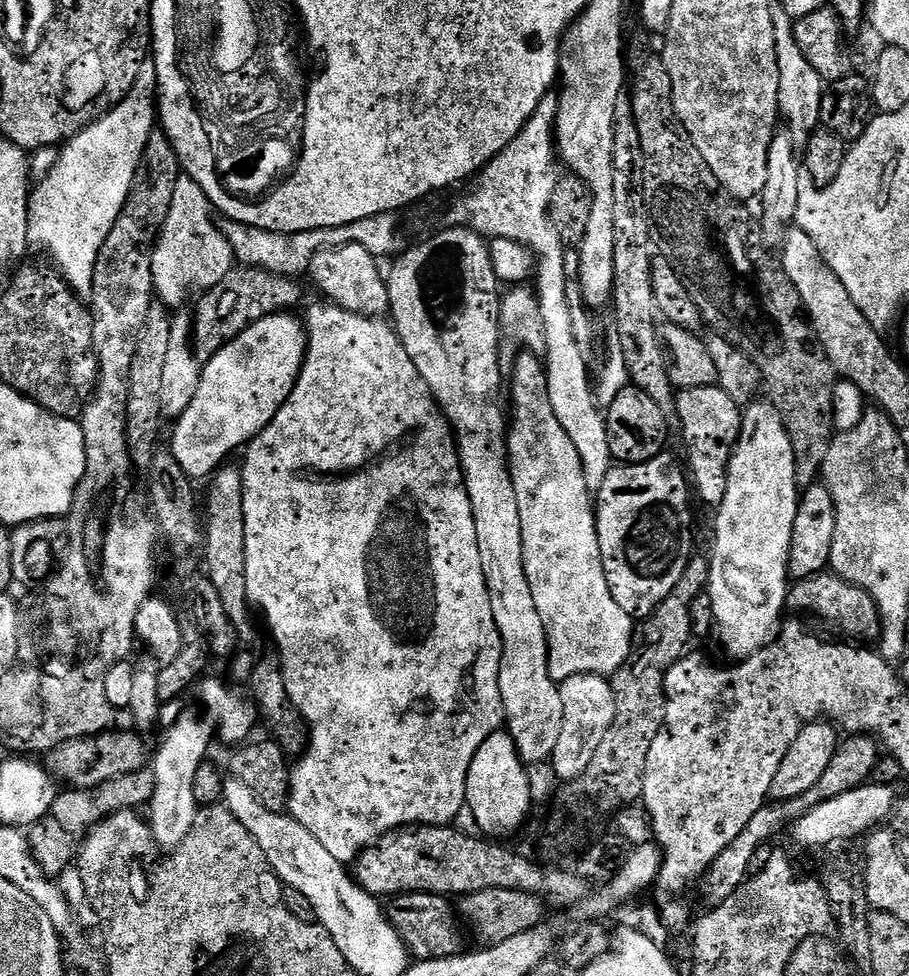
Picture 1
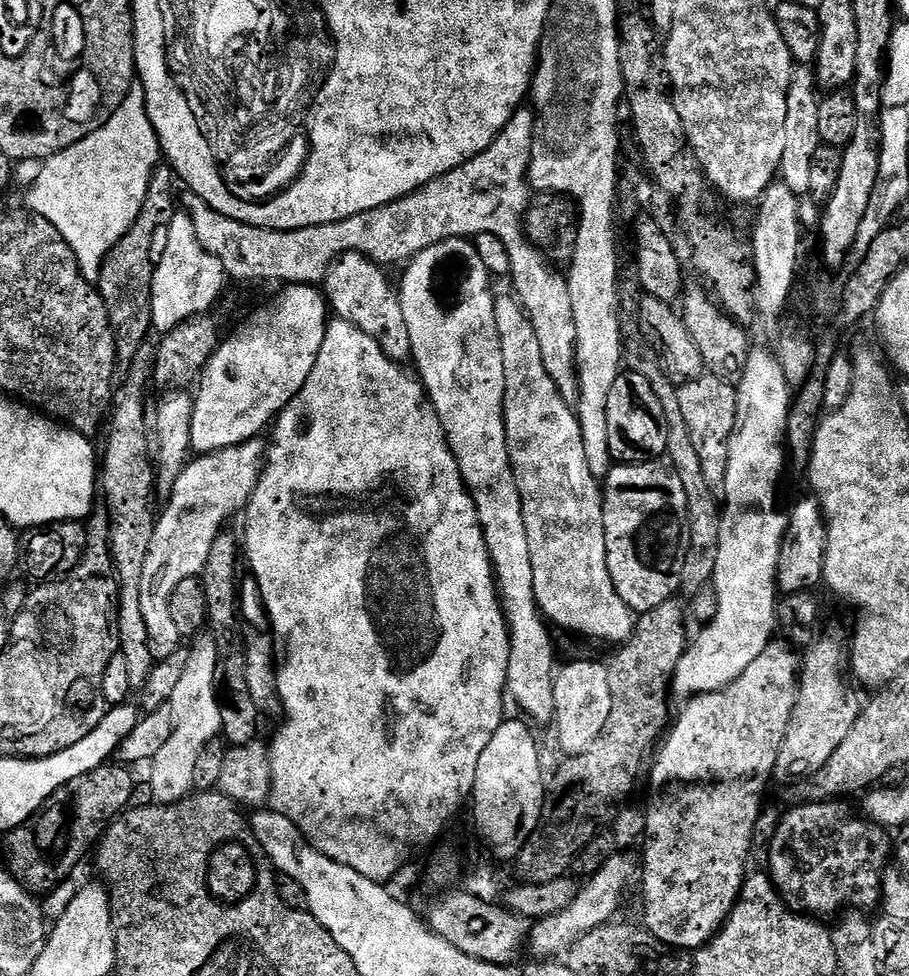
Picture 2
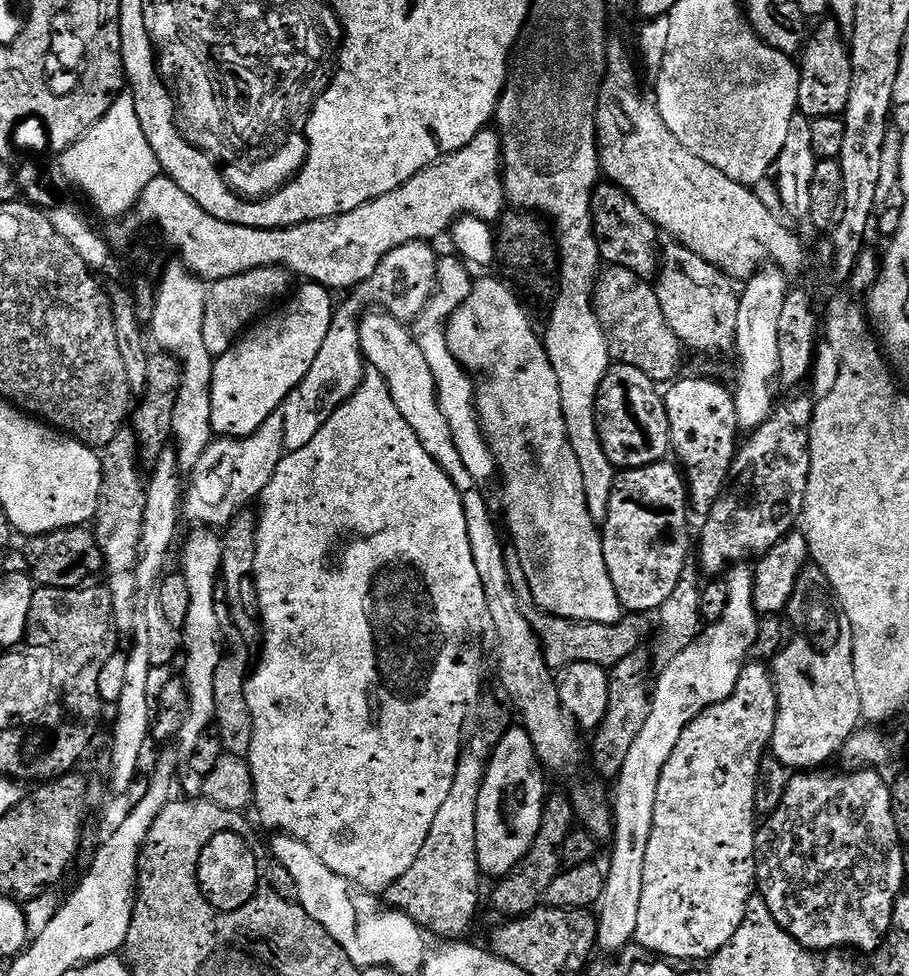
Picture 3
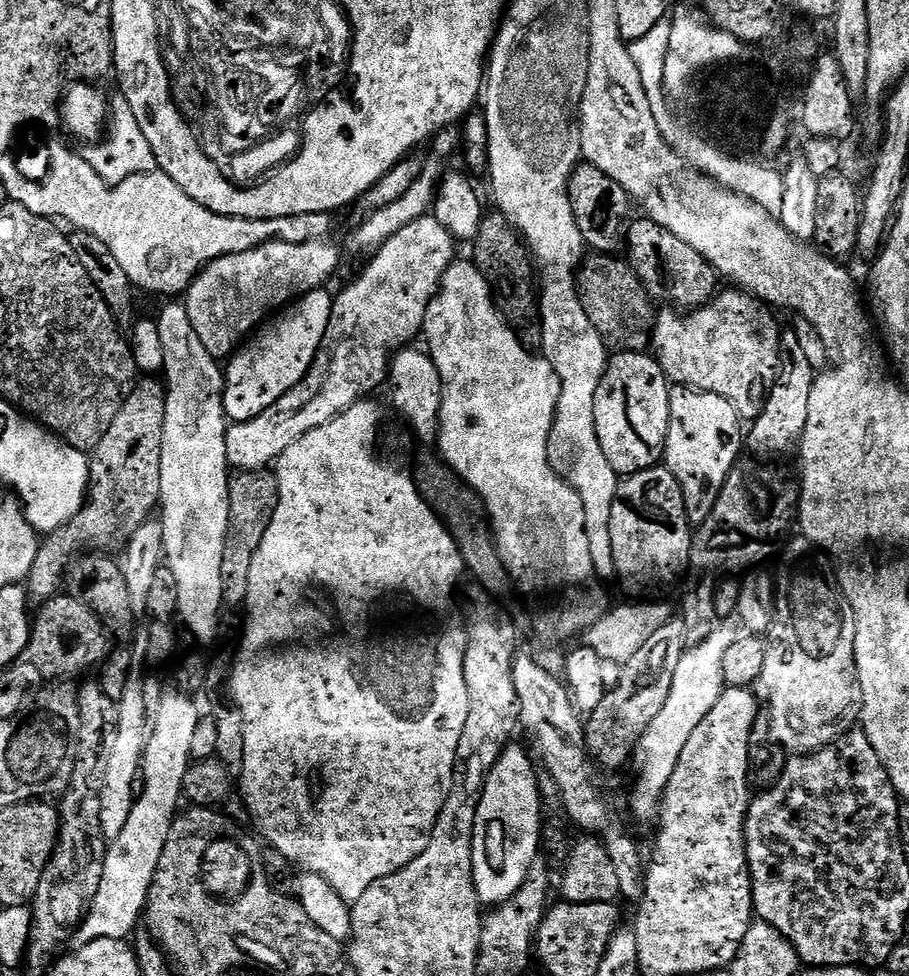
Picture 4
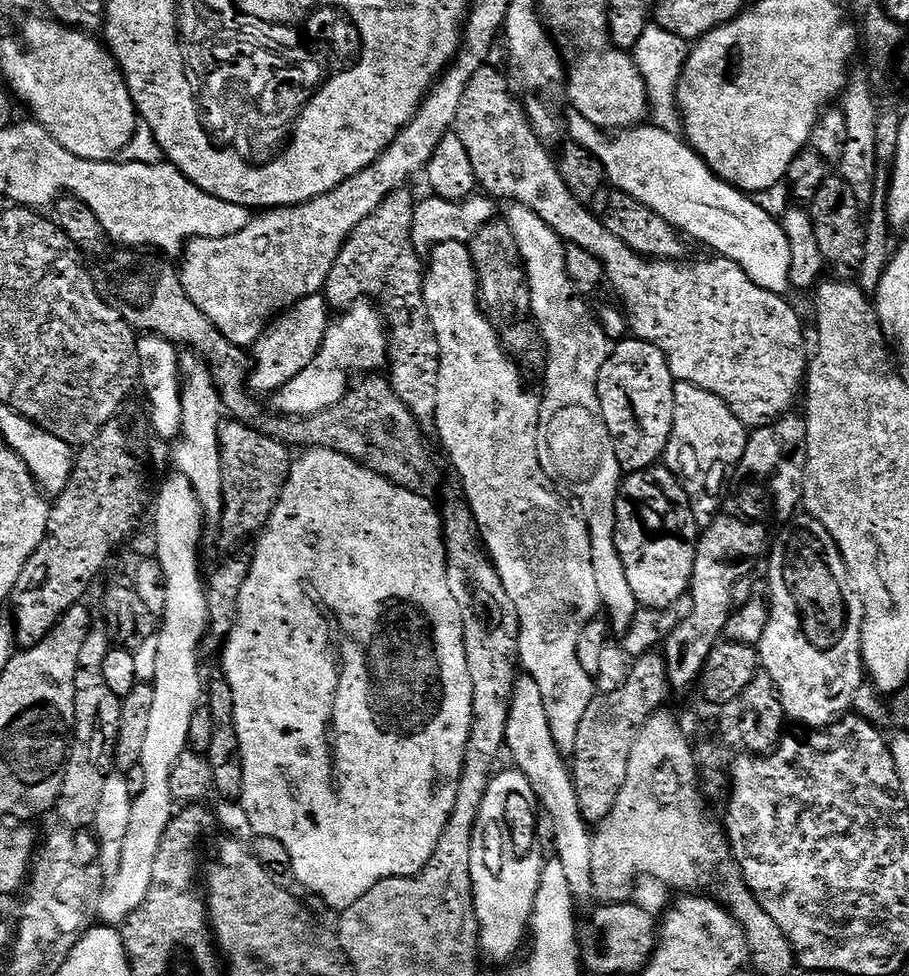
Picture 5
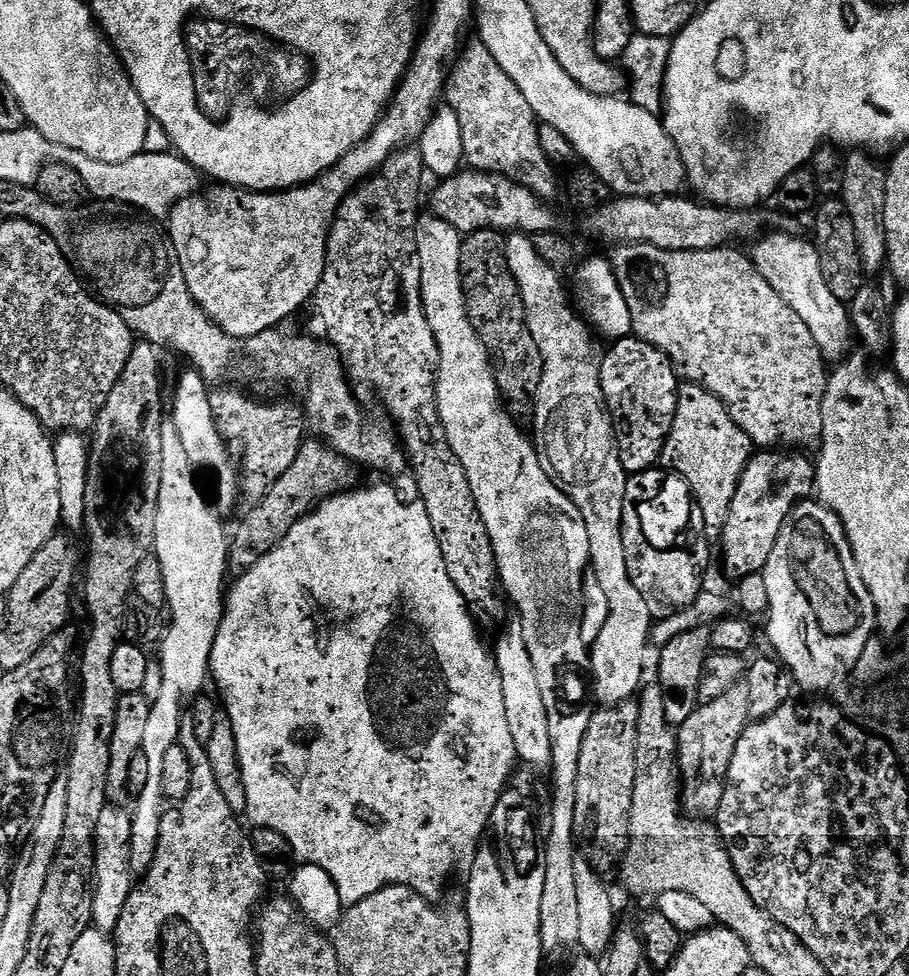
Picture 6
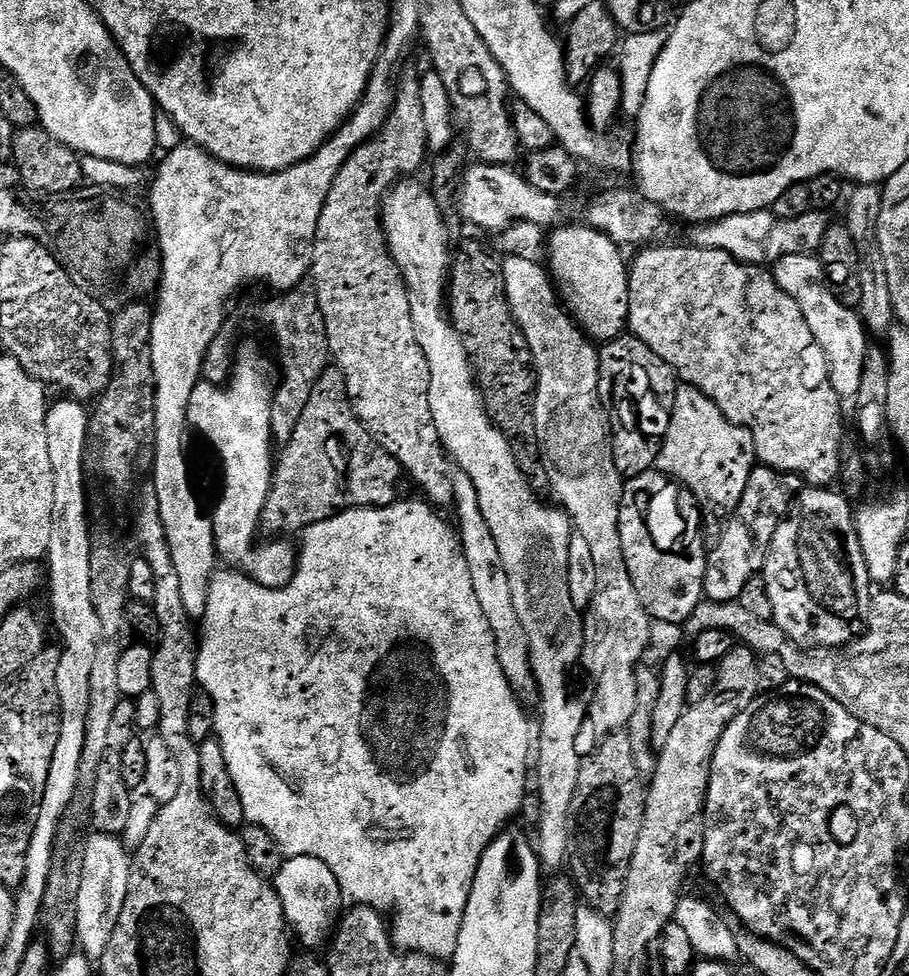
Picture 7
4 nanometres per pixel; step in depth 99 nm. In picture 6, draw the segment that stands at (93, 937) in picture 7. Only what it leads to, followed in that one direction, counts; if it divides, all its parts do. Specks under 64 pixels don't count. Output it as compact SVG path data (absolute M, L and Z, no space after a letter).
M106 806L96 827L96 870L92 889L92 924L100 932L115 933L118 918L134 887L134 873L128 861L131 837L131 815L120 806Z

